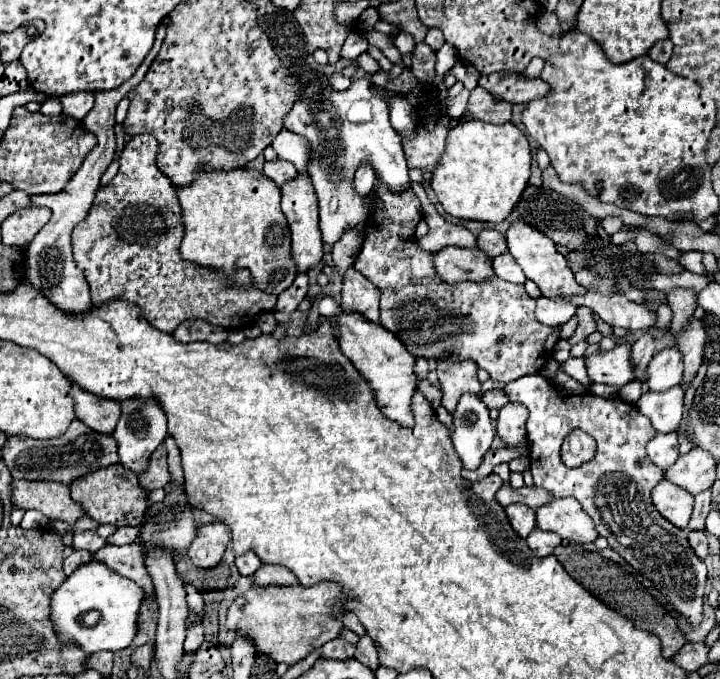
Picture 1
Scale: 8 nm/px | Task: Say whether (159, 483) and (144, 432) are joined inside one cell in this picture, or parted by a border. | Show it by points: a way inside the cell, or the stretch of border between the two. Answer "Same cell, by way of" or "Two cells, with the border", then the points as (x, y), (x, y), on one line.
Two cells, with the border (139, 479), (142, 477), (142, 474), (145, 474), (149, 470), (150, 456), (158, 449), (158, 446), (160, 446), (160, 444), (164, 444)

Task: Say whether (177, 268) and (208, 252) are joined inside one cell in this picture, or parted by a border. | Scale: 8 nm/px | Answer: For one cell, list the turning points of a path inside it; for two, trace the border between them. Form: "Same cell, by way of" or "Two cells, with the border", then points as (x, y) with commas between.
Two cells, with the border (177, 190), (182, 209), (182, 220), (185, 226), (185, 236), (180, 246), (181, 259), (194, 263), (199, 267), (219, 272), (230, 282), (233, 282)

